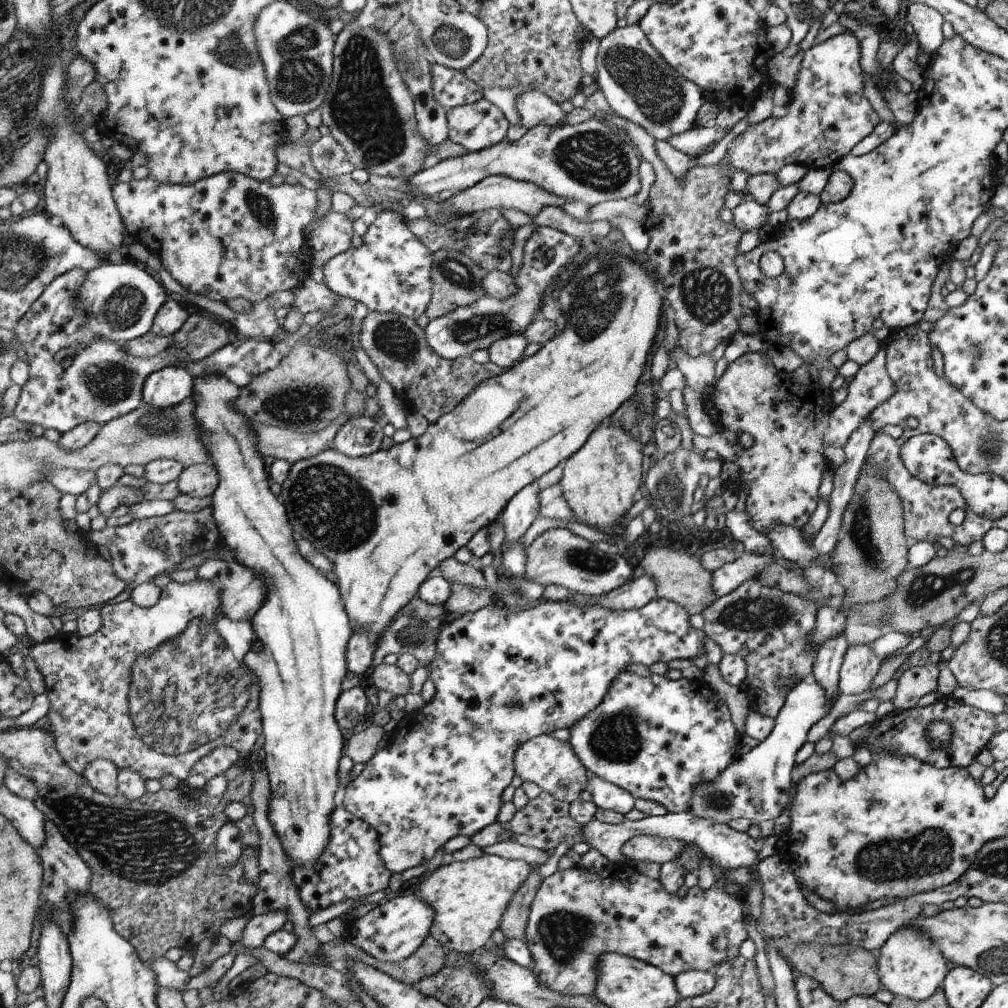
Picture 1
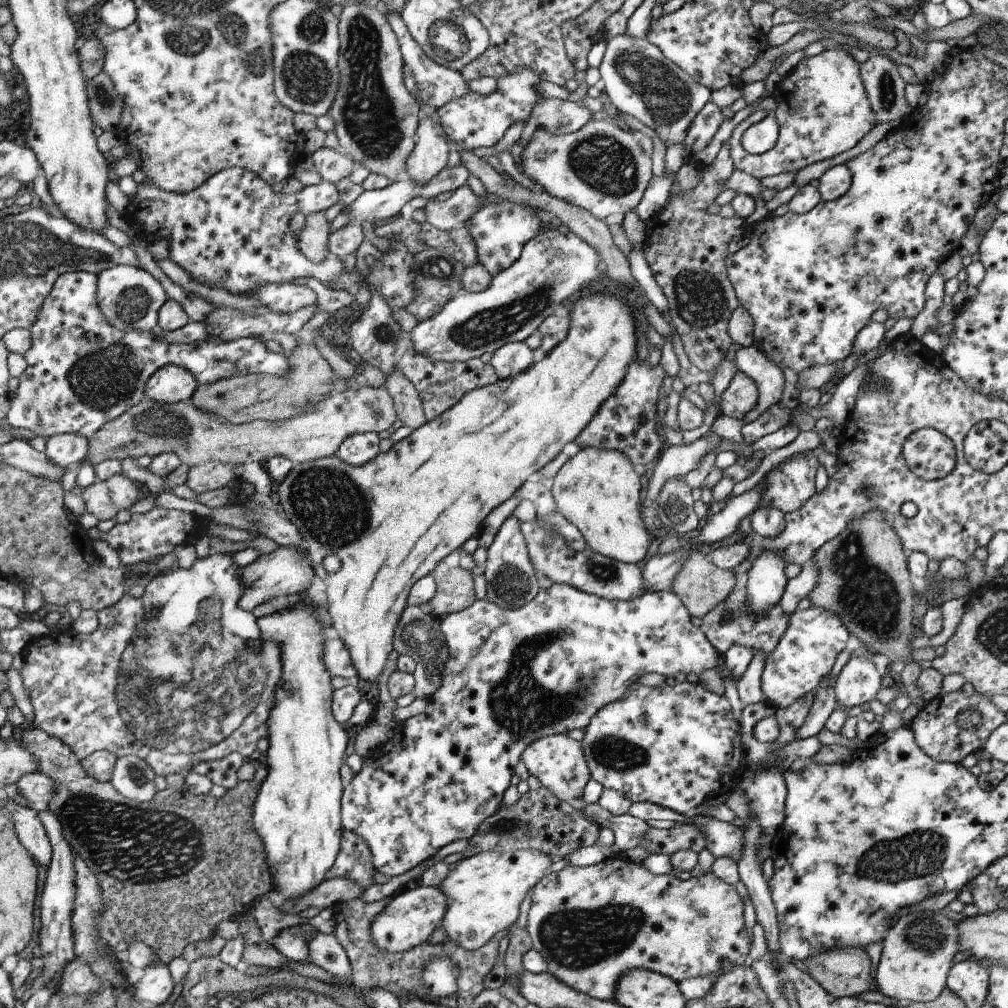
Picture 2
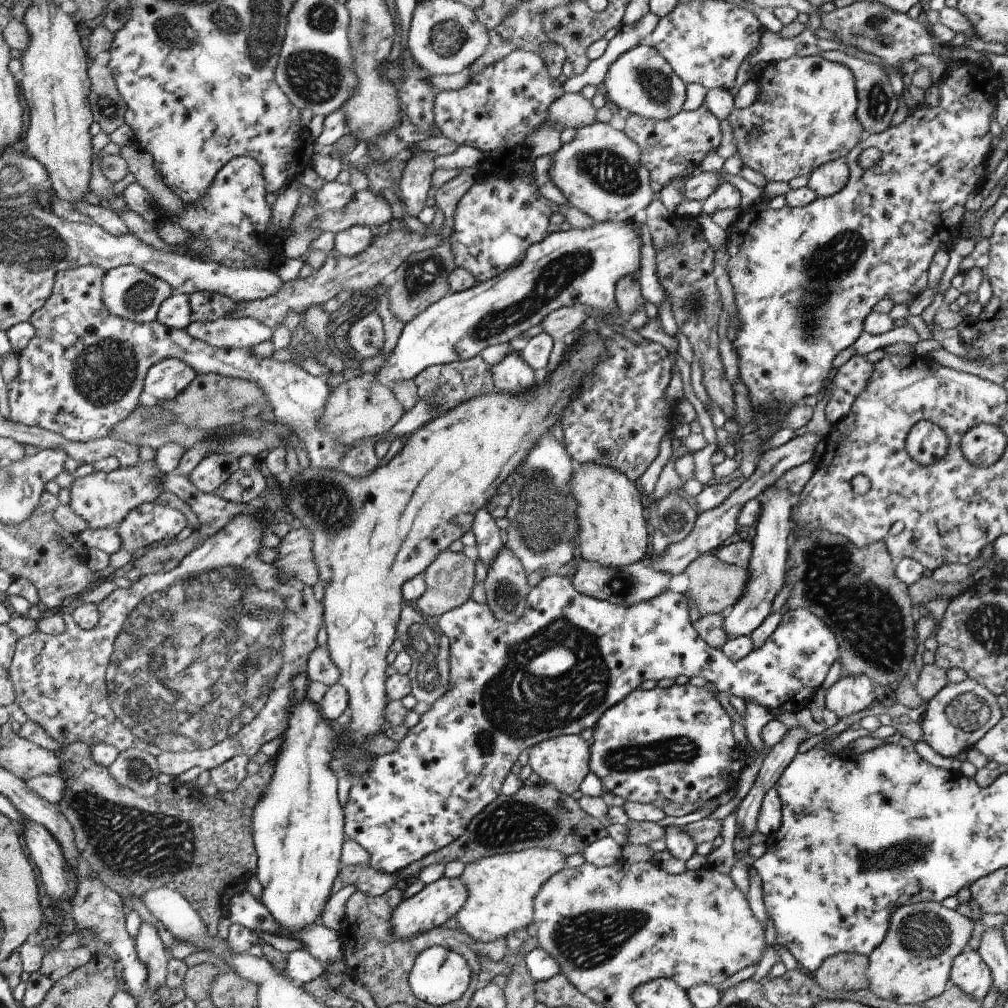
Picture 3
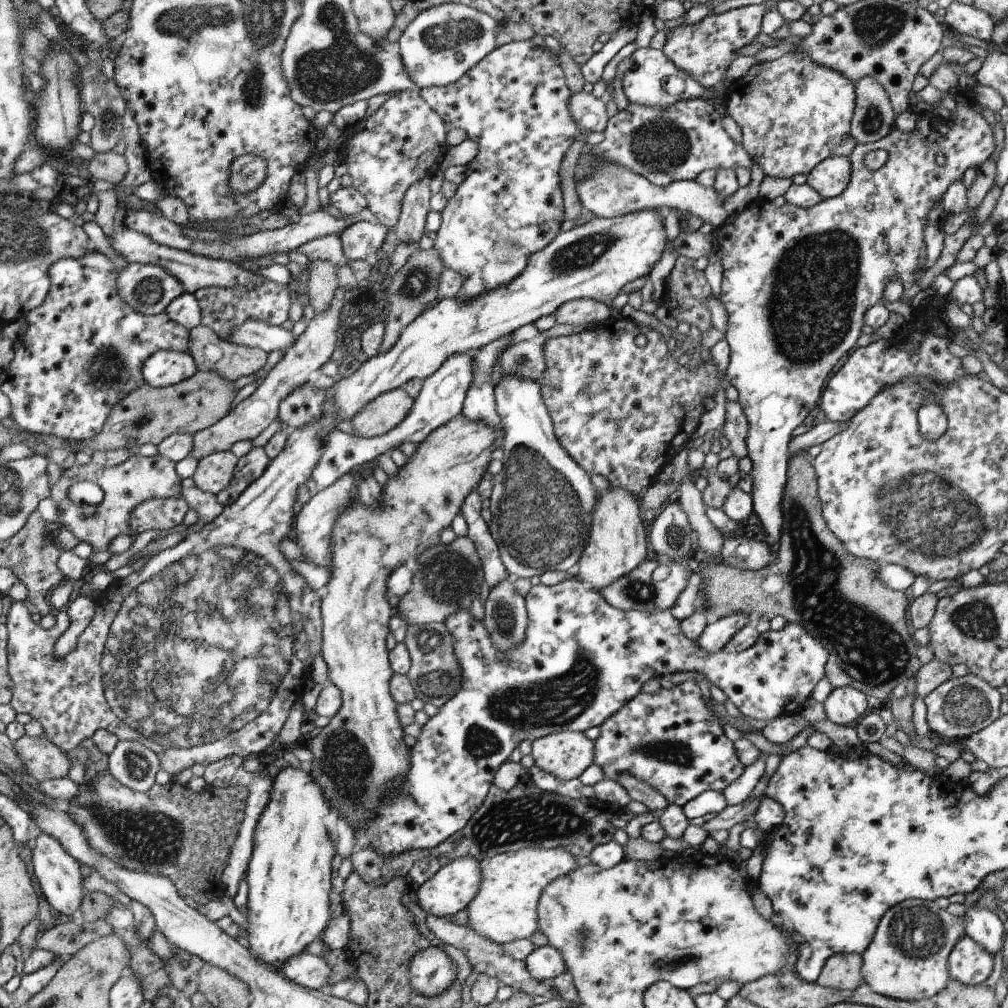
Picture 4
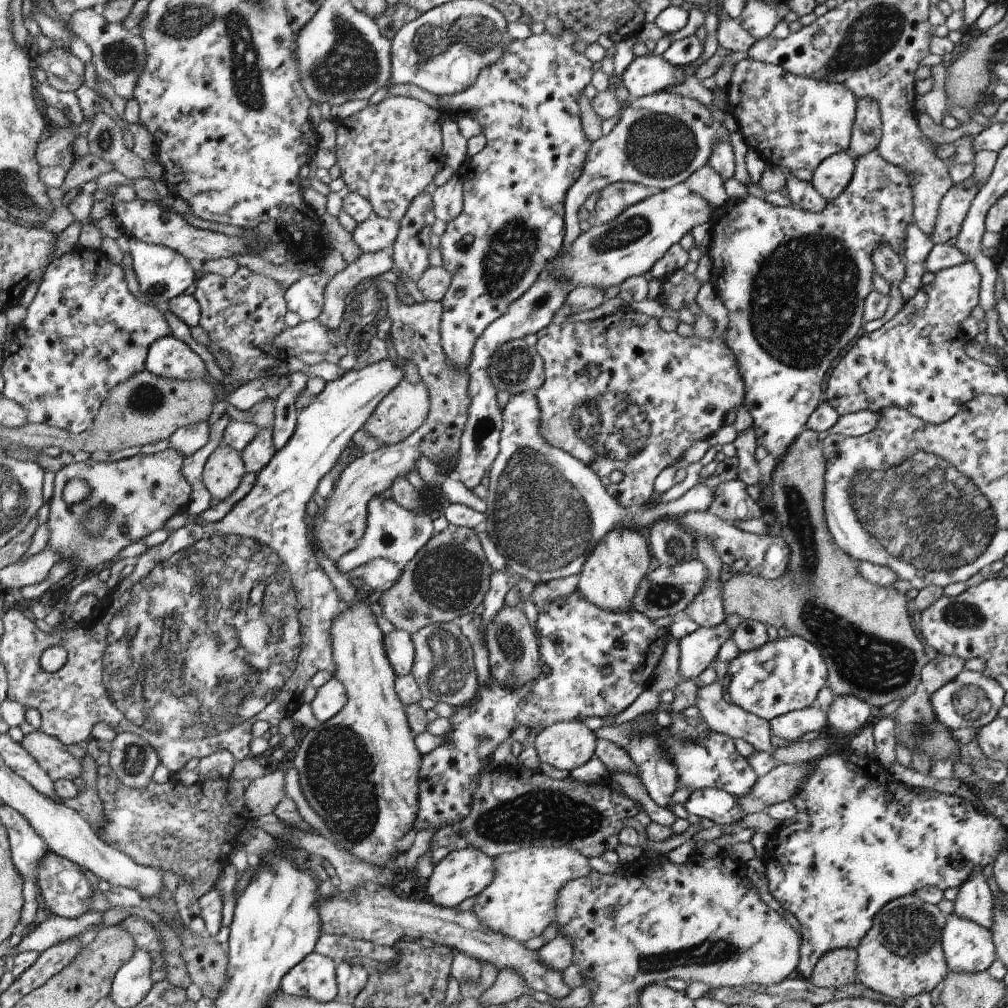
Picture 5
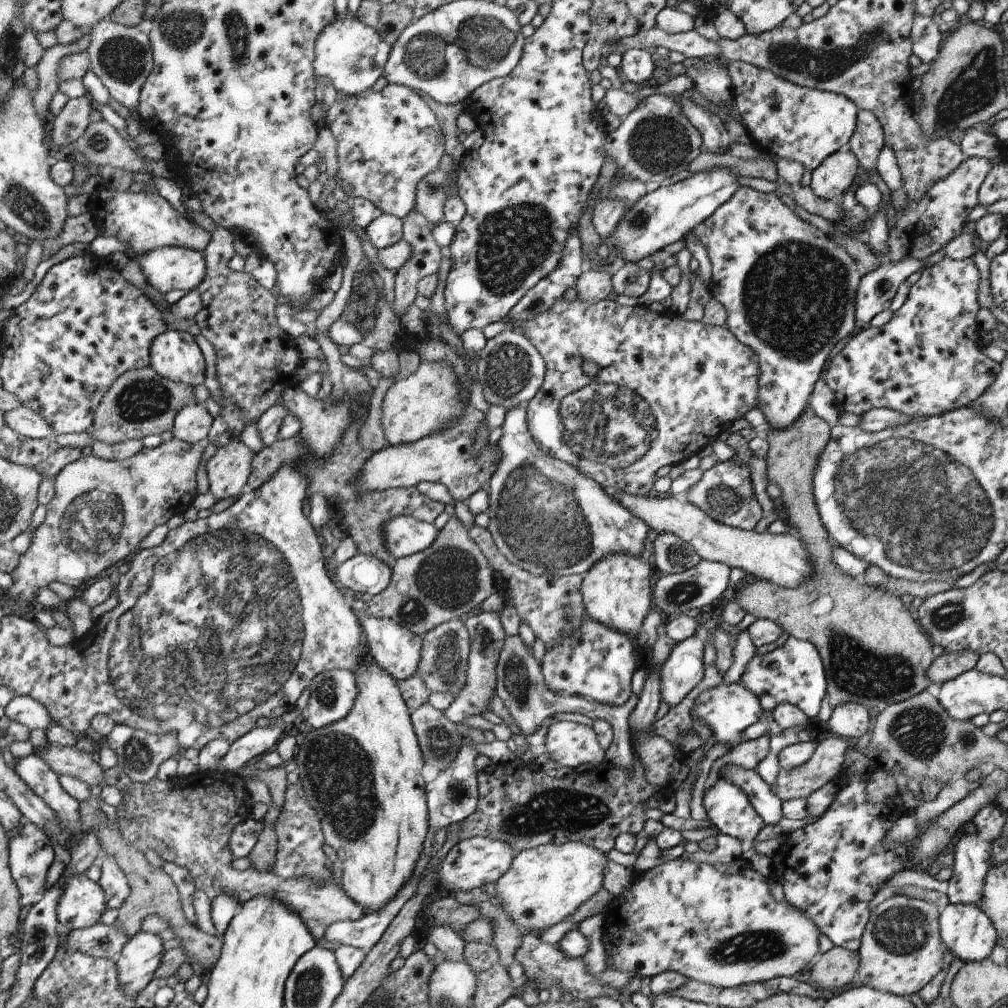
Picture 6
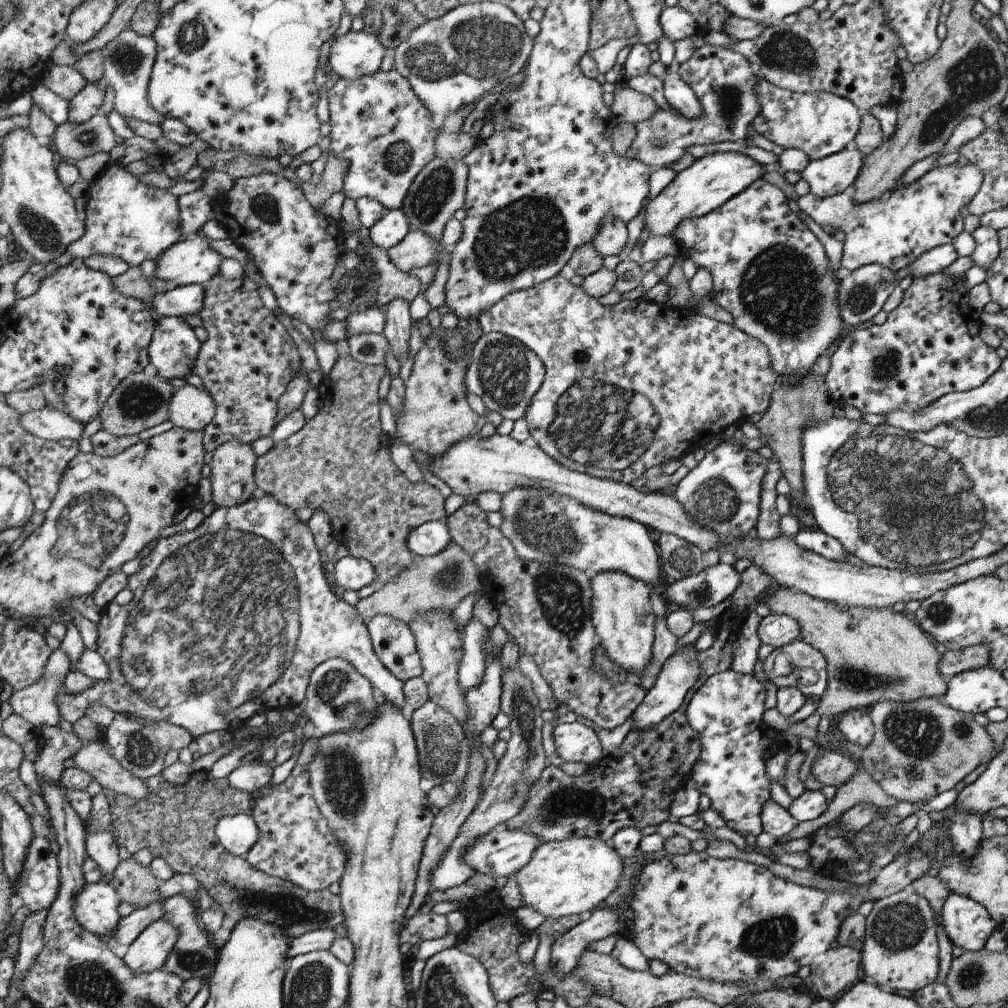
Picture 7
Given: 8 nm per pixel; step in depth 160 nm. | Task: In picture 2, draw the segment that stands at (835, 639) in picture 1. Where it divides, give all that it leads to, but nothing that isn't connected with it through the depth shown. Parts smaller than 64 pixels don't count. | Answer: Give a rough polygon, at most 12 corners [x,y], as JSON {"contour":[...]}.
{"contour":[[834,676],[815,690],[810,712],[796,732],[797,740],[817,736],[834,710]]}

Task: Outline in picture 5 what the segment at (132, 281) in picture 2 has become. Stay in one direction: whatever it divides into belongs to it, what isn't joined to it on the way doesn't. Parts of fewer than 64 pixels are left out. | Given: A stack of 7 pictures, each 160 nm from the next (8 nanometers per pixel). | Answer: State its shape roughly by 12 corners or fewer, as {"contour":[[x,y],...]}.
{"contour":[[128,235],[115,240],[131,258],[152,304],[184,294],[197,266],[174,249]]}

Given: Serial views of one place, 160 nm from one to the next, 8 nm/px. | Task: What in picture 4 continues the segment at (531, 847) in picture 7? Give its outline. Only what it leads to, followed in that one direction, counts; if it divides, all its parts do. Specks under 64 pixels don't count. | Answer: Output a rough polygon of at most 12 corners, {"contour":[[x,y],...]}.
{"contour":[[456,859],[412,895],[427,915],[453,917],[481,888],[480,860]]}

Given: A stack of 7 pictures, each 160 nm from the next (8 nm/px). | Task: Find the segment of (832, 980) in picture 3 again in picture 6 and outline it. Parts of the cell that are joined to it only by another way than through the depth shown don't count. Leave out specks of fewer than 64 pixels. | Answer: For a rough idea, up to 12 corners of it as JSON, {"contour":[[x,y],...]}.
{"contour":[[817,954],[806,980],[828,993],[854,983],[860,955]]}

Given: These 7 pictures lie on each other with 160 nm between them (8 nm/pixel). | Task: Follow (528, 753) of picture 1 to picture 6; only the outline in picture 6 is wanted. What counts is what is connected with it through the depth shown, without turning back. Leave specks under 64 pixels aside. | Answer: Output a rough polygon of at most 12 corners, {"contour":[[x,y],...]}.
{"contour":[[549,726],[545,745],[562,766],[599,765],[605,749],[592,727]]}

